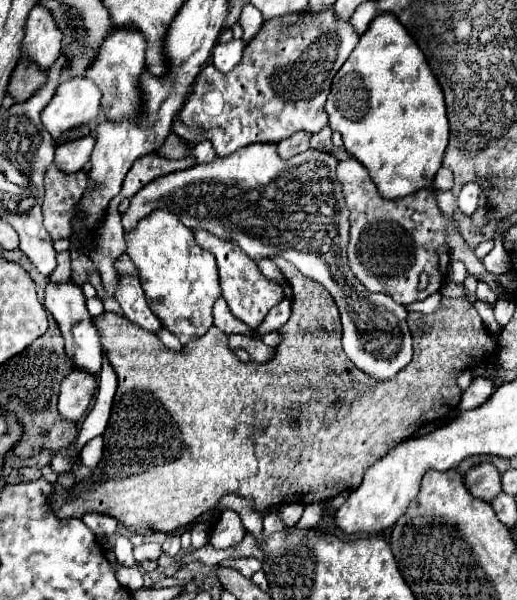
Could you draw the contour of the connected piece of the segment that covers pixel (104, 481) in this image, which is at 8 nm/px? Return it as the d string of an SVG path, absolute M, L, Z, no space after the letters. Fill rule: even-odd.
M273 261L291 283L293 313L279 329L281 345L267 363L239 361L229 349L227 337L215 327L199 341L191 341L183 351L171 351L157 335L121 315L103 313L93 317L101 347L117 373L119 385L109 425L103 433L105 455L99 465L99 485L89 485L87 481L79 481L69 489L53 485L49 503L59 519L103 513L117 519L131 533L173 533L201 513L215 509L217 501L227 493L253 497L257 511L297 503L301 495L305 499L309 493L313 493L313 501L327 501L341 491L357 489L363 473L403 439L409 439L413 431L447 417L461 399L457 375L477 363L493 361L493 357L485 359L483 353L495 349L495 337L487 331L475 308L465 298L444 297L433 319L431 315L409 313L413 335L411 363L391 381L371 381L347 361L341 349L339 311L327 289L303 277L291 263Z

